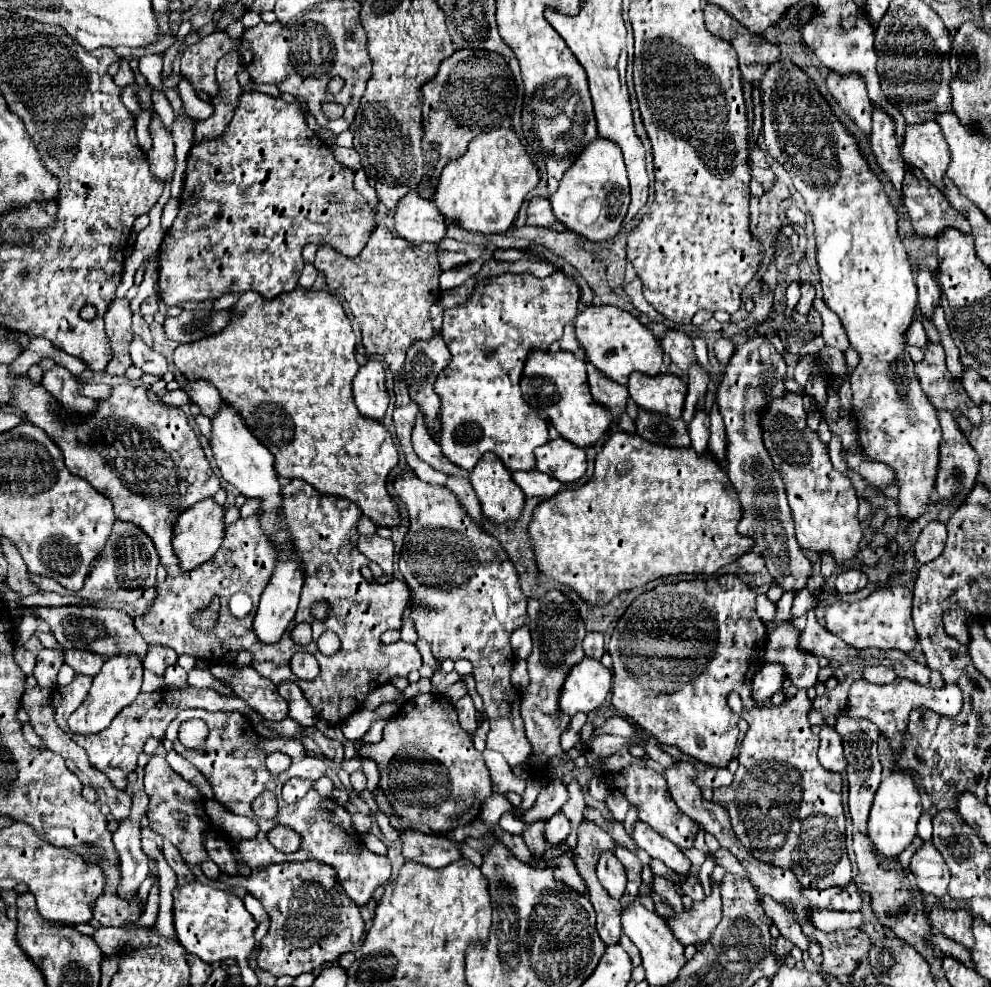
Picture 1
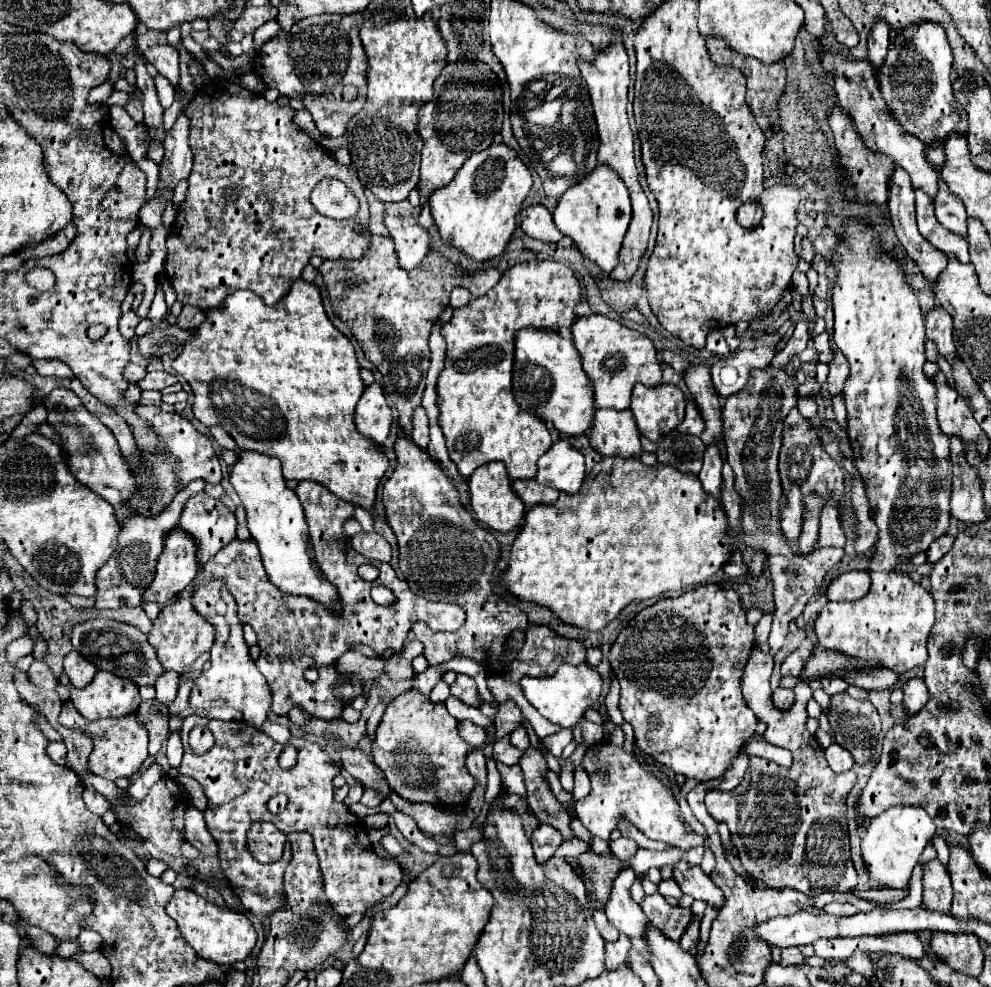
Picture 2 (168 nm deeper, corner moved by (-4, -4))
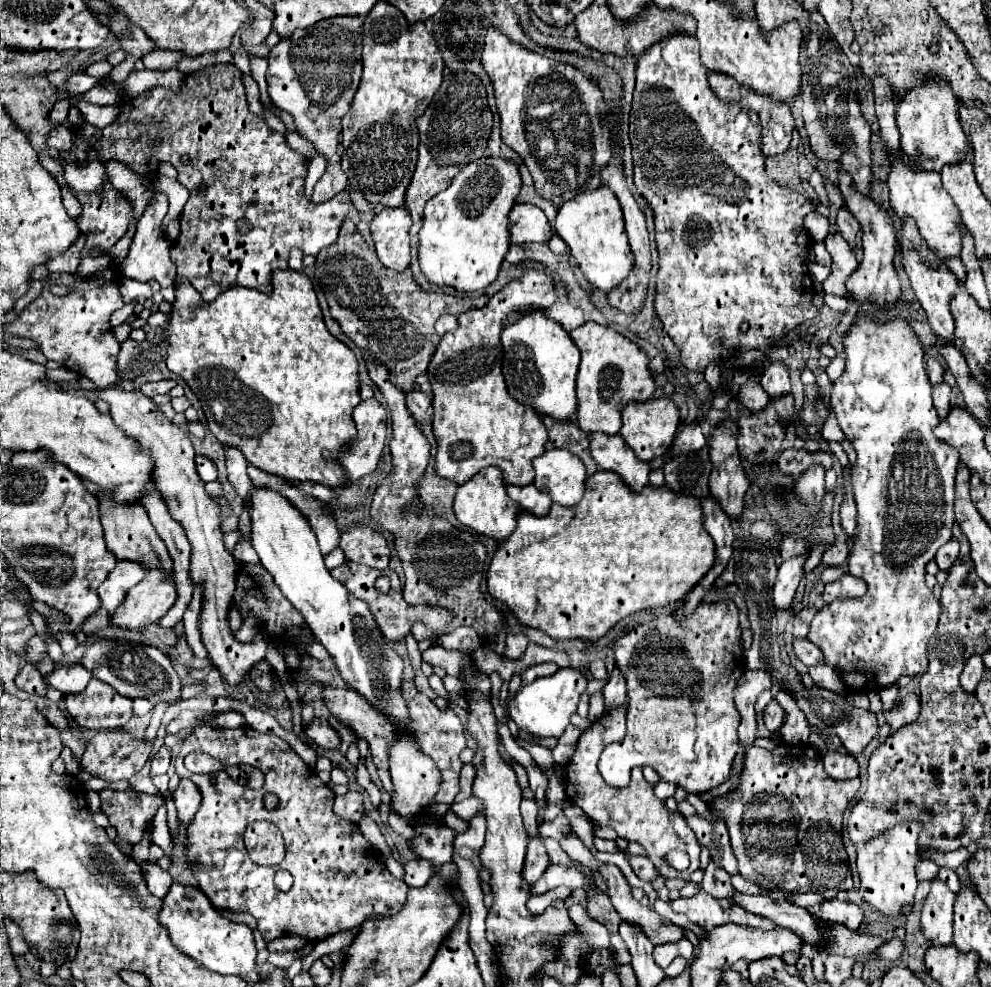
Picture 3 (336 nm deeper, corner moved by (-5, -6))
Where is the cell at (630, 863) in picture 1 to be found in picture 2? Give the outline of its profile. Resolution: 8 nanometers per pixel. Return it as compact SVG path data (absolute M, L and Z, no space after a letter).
M621 934L617 942L605 946L605 968L617 968L625 962L627 952L631 948L631 938L627 934Z

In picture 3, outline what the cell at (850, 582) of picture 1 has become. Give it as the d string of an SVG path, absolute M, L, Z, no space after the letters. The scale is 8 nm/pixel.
M844 574L840 580L830 582L824 586L824 602L834 602L838 598L860 598L866 594L866 582L860 578L854 578L850 574Z

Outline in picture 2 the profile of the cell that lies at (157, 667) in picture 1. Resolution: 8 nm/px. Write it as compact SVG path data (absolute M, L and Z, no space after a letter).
M171 670L163 672L161 678L155 682L155 688L157 688L157 702L165 704L165 706L171 706L175 696L177 696L177 688L179 688L179 676L173 674Z

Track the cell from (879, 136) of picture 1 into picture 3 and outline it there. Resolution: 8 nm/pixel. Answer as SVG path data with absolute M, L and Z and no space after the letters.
M906 220L902 224L902 242L904 242L904 248L902 248L904 268L906 268L906 274L910 278L912 290L914 290L918 302L922 304L922 308L928 316L930 328L942 342L952 344L954 342L954 320L952 320L952 314L950 314L950 300L952 300L954 292L958 290L958 280L946 266L942 266L938 270L926 266L926 262L934 262L934 254L926 248L922 236L918 236L918 232L914 228L914 220Z

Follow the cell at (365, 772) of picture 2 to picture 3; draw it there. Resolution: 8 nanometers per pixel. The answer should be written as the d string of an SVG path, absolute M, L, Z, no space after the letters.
M314 718L306 728L304 728L306 736L312 738L320 748L338 748L340 744L340 736L338 732L324 720L324 718Z

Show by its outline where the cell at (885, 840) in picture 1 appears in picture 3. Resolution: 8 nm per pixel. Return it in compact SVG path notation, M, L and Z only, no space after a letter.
M906 820L904 824L898 824L884 836L878 836L864 846L858 848L858 874L860 874L860 896L864 902L868 902L874 910L878 910L884 918L892 920L902 916L904 906L914 904L916 894L916 874L914 866L920 860L918 854L918 832L920 824L914 820Z

